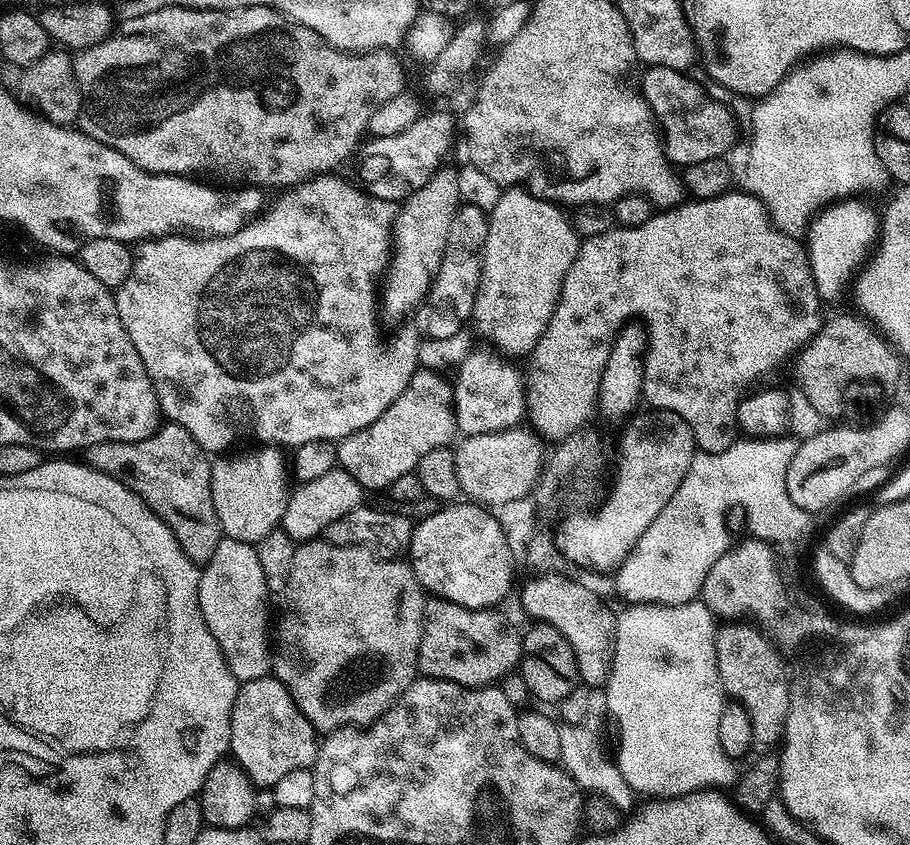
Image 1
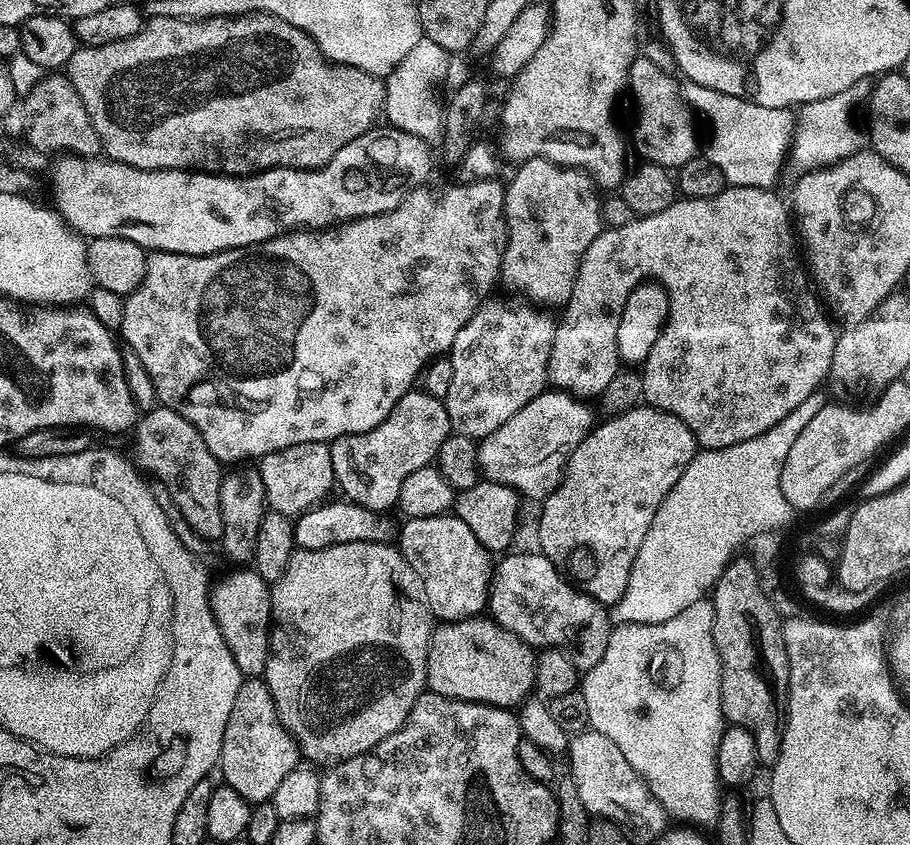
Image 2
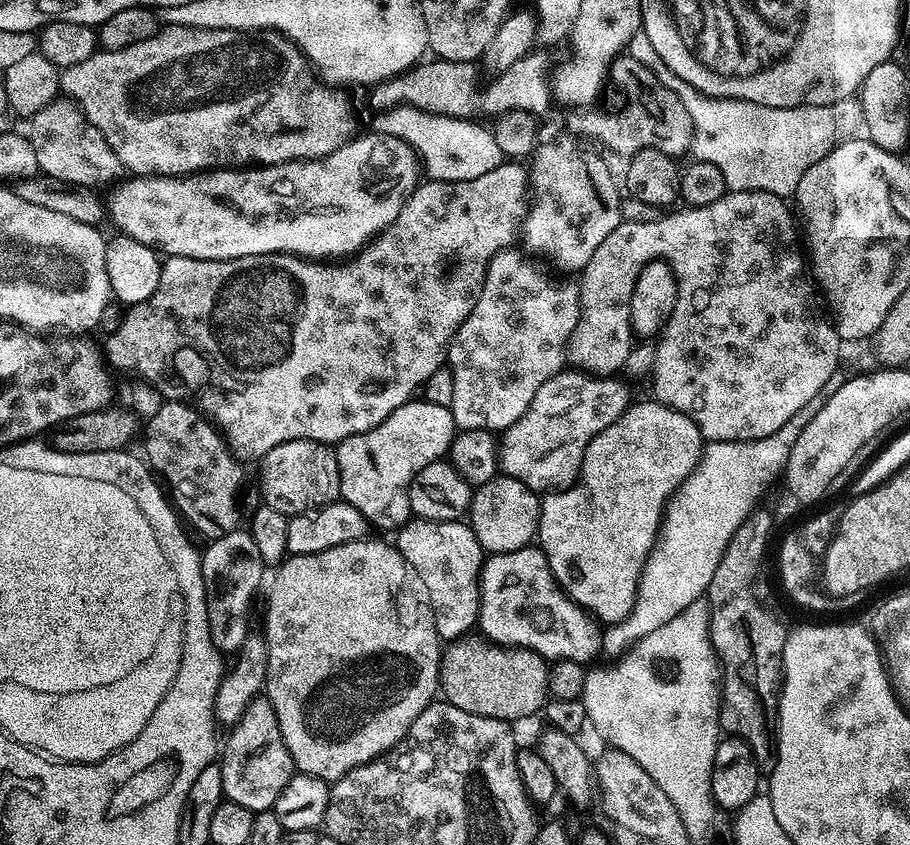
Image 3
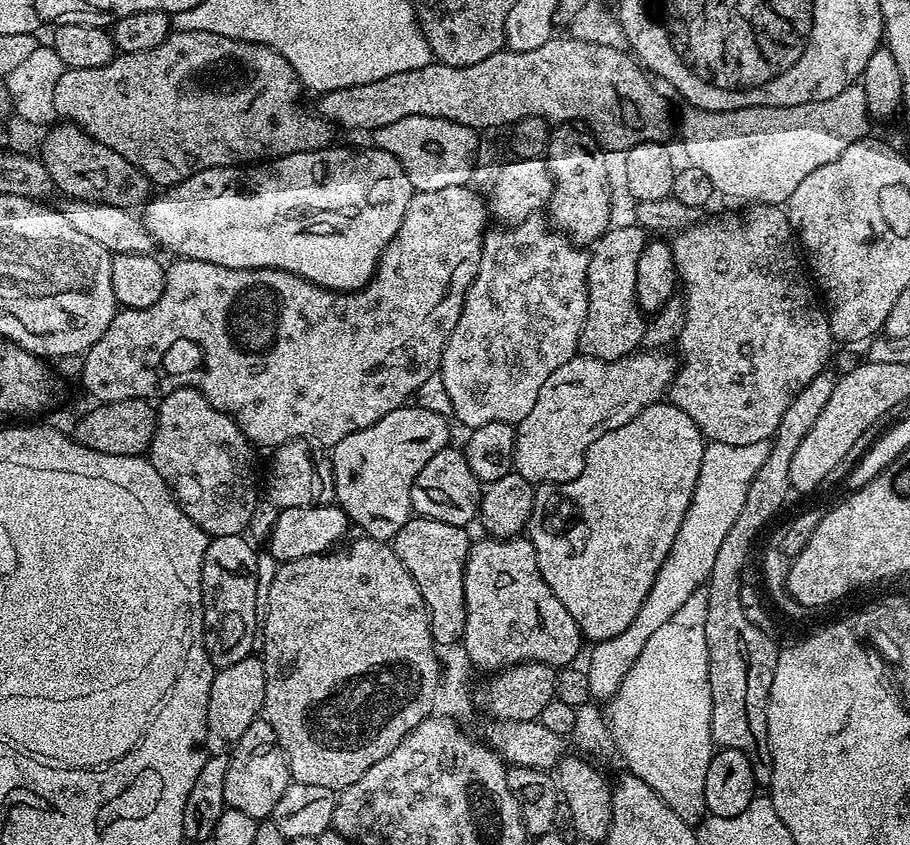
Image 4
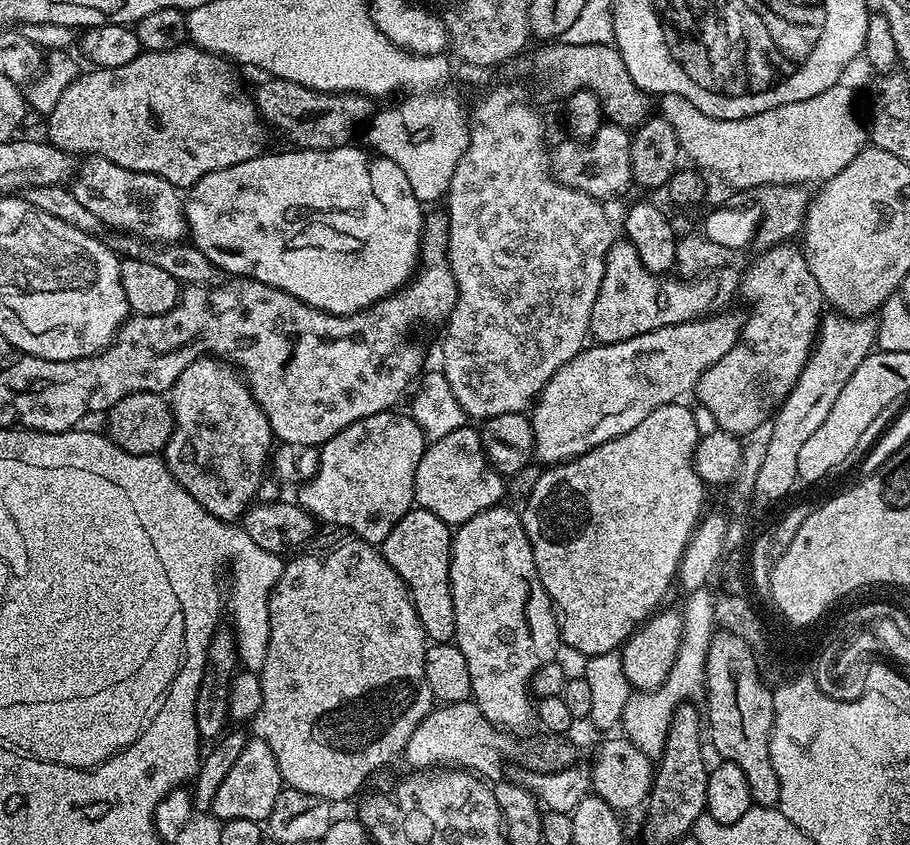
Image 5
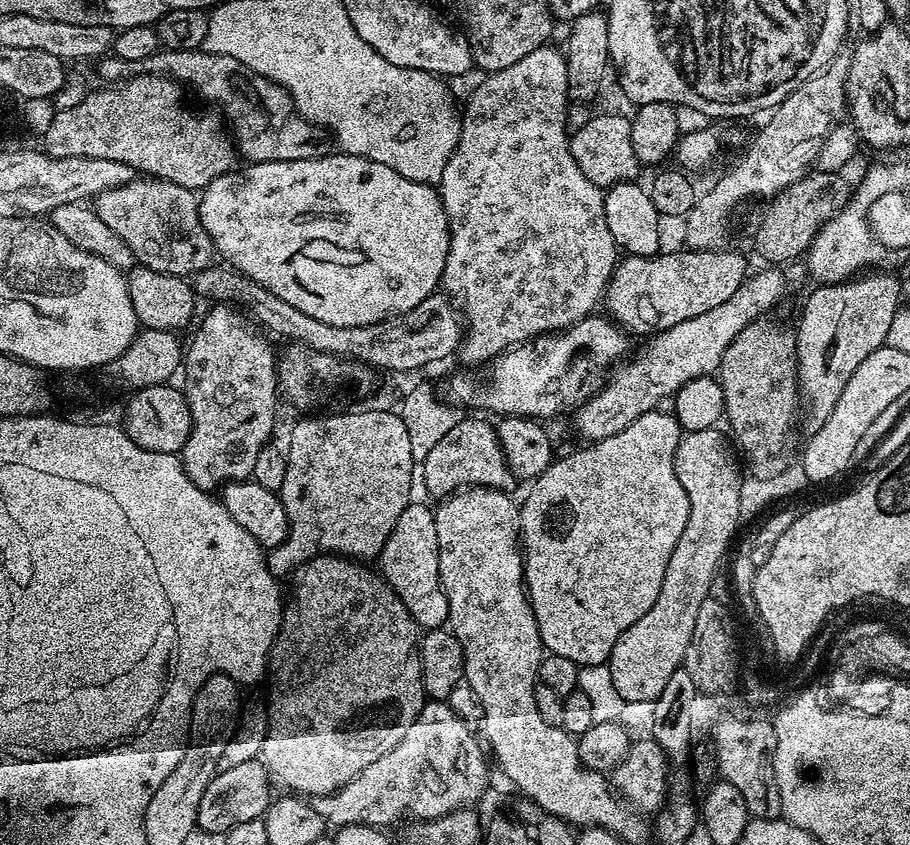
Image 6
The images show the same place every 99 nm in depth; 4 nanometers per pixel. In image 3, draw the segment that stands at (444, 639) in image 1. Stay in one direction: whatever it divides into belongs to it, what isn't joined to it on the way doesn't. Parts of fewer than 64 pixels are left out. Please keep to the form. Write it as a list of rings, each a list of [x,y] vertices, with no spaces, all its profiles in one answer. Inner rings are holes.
[[[480,634],[461,636],[453,640],[440,654],[440,686],[443,699],[454,707],[466,710],[469,714],[485,715],[486,718],[496,718],[517,722],[532,716],[543,709],[548,695],[548,669],[545,657],[528,648],[510,648],[502,644],[494,644]]]

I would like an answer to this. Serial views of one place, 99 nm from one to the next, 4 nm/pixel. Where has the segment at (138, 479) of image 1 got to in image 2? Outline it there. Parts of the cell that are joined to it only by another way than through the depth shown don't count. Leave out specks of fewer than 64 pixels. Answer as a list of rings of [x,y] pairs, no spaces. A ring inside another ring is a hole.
[[[163,406],[139,417],[135,425],[136,458],[134,464],[141,473],[157,476],[164,483],[168,496],[180,516],[204,540],[219,541],[224,527],[220,509],[222,465],[206,450],[202,434],[182,414]]]

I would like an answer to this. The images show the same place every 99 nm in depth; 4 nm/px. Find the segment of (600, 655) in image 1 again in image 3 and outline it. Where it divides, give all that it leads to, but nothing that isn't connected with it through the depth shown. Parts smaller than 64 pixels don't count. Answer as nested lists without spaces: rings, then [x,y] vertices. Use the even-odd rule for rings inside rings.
[[[539,547],[489,555],[480,570],[478,628],[494,644],[528,648],[549,661],[589,662],[602,652],[602,628],[556,583]]]

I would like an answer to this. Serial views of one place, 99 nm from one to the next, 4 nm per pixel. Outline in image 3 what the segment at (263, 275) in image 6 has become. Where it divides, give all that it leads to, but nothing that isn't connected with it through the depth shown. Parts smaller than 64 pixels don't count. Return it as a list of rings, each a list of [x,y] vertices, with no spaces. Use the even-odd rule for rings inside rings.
[[[373,130],[368,134],[357,135],[334,150],[334,154],[320,160],[291,160],[289,164],[249,166],[243,170],[217,168],[186,176],[133,175],[128,178],[132,180],[121,179],[111,189],[112,197],[108,202],[106,200],[106,212],[108,216],[112,215],[117,233],[155,248],[165,257],[229,260],[271,252],[289,252],[291,256],[305,258],[338,258],[354,254],[398,218],[408,195],[418,183],[418,153],[411,145]]]

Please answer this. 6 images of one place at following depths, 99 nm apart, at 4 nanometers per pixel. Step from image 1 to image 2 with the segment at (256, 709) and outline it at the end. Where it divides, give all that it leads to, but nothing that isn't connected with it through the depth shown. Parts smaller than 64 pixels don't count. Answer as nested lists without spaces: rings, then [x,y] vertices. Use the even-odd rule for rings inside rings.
[[[260,678],[241,679],[230,719],[226,721],[226,734],[222,734],[218,772],[224,775],[223,783],[238,790],[249,804],[263,804],[271,801],[282,778],[297,768],[301,760],[300,747],[282,726],[268,685]]]

